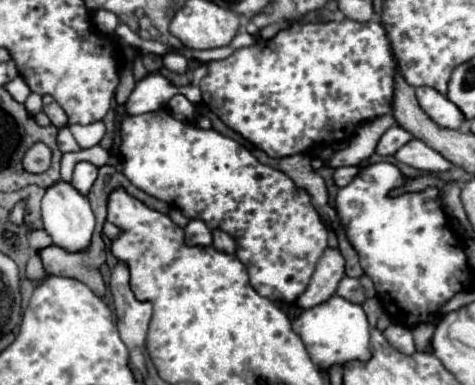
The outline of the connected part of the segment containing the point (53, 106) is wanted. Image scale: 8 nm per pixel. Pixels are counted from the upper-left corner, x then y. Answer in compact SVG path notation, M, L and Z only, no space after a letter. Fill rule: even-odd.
M44 96L44 112L48 114L50 122L58 128L64 128L68 124L68 116L62 110L62 106L52 98L52 96Z

